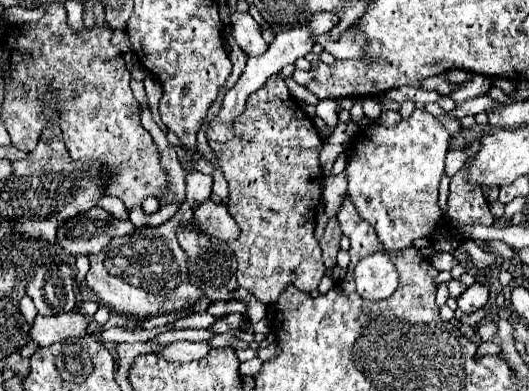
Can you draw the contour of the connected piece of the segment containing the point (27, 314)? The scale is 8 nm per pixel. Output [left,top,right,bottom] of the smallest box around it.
[20,296,36,322]

